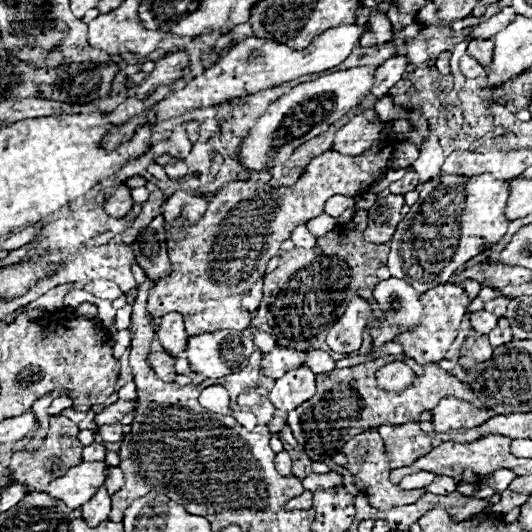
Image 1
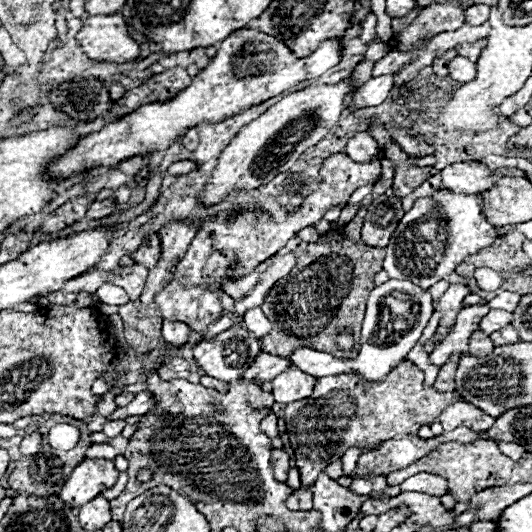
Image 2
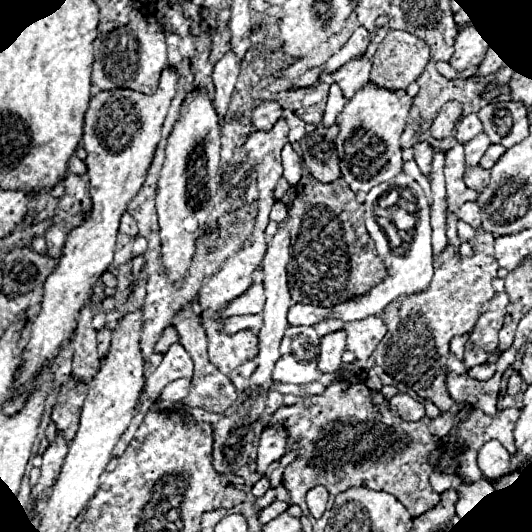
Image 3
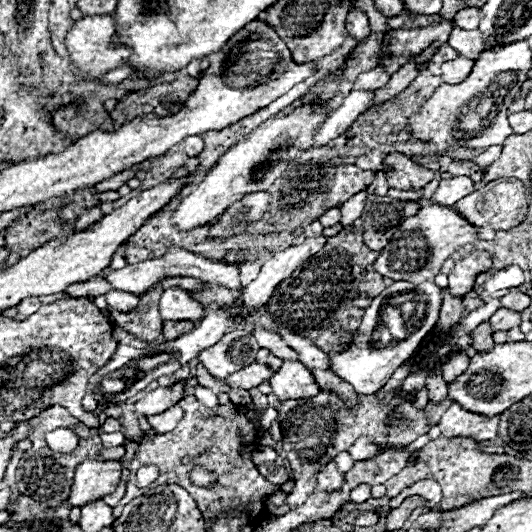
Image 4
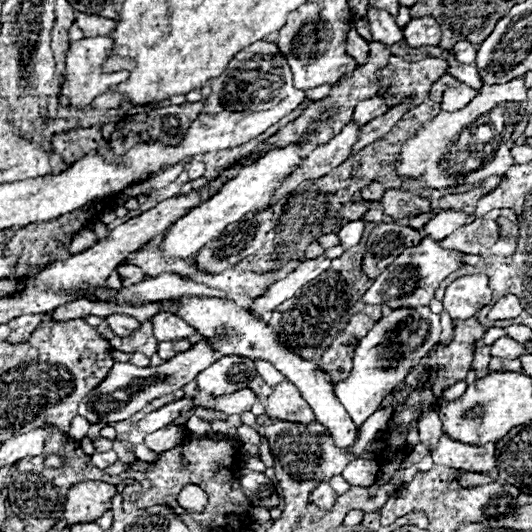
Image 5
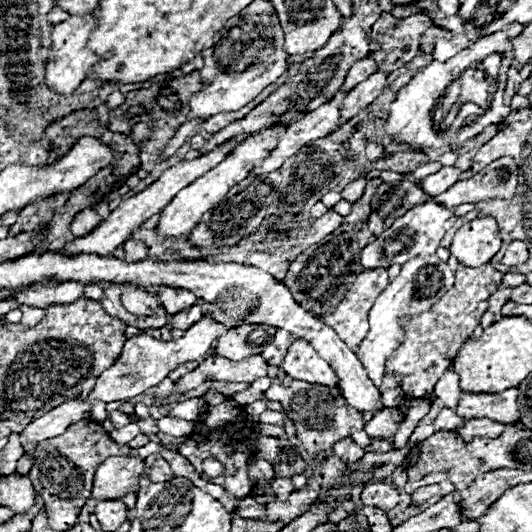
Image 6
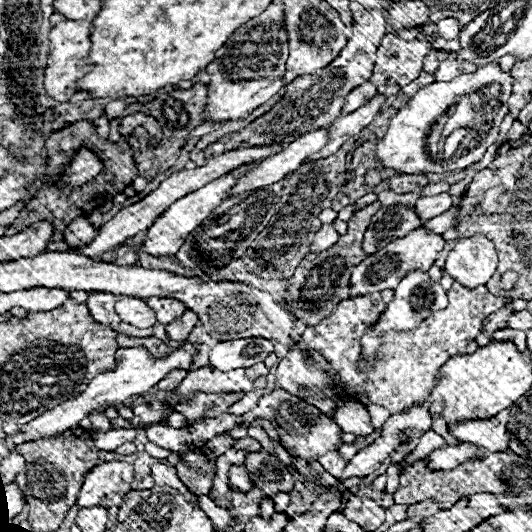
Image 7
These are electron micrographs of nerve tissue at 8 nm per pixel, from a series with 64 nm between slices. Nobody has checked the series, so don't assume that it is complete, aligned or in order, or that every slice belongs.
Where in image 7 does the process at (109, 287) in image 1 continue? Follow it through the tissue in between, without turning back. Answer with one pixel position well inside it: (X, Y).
(135, 312)

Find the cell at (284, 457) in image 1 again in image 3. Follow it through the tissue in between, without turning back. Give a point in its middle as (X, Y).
(407, 407)

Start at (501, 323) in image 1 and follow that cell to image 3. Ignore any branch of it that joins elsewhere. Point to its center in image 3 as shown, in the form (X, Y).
(491, 158)

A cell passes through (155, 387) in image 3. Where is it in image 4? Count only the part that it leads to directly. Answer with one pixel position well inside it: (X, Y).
(175, 263)

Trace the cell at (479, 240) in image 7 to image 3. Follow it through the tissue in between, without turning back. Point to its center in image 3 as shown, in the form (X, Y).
(424, 150)

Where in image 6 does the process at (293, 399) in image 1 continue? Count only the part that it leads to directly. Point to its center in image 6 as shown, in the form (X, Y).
(301, 362)

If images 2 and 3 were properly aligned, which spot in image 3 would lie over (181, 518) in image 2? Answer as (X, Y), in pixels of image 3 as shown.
(373, 510)

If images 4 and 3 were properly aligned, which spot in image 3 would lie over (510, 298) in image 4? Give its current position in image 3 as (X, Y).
(468, 126)

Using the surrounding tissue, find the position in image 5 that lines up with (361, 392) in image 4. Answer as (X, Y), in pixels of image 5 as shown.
(355, 418)

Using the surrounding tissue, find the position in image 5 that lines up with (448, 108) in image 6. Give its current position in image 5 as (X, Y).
(450, 158)

